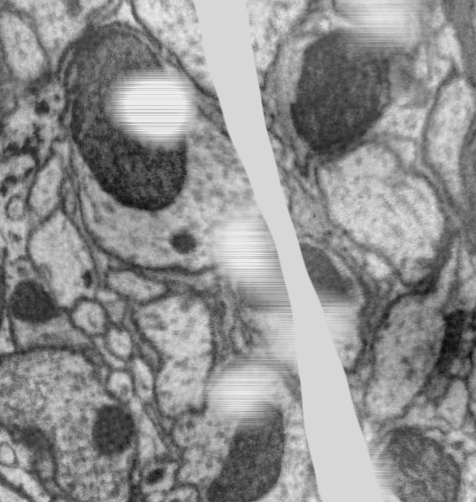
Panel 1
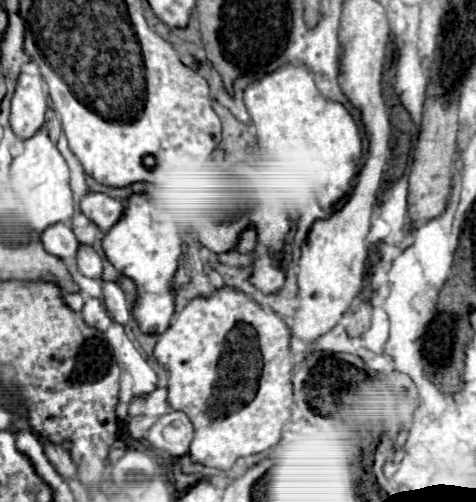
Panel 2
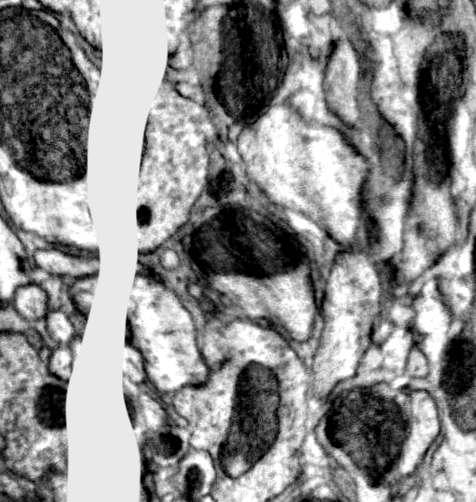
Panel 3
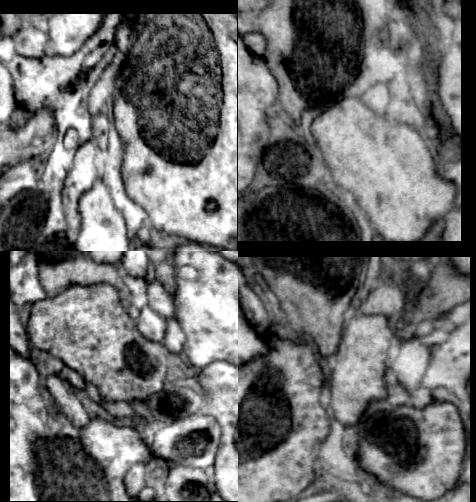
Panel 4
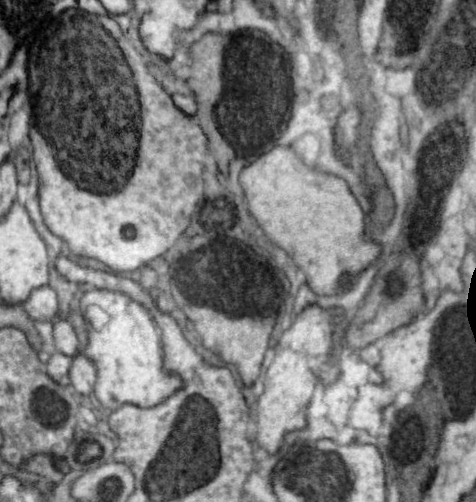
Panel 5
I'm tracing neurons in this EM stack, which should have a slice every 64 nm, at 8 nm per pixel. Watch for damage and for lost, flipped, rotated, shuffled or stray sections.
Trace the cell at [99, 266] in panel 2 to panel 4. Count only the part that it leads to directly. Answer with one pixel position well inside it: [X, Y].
[159, 300]

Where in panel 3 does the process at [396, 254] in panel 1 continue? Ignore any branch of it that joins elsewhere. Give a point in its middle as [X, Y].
[306, 167]

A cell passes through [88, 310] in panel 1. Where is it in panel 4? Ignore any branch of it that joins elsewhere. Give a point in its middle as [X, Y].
[136, 261]

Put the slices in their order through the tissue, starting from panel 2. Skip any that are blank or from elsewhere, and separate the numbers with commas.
2, 1, 3, 5, 4

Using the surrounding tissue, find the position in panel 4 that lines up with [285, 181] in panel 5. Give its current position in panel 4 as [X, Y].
[353, 128]

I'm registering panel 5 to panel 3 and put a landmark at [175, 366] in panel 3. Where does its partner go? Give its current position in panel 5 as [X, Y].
[126, 381]

